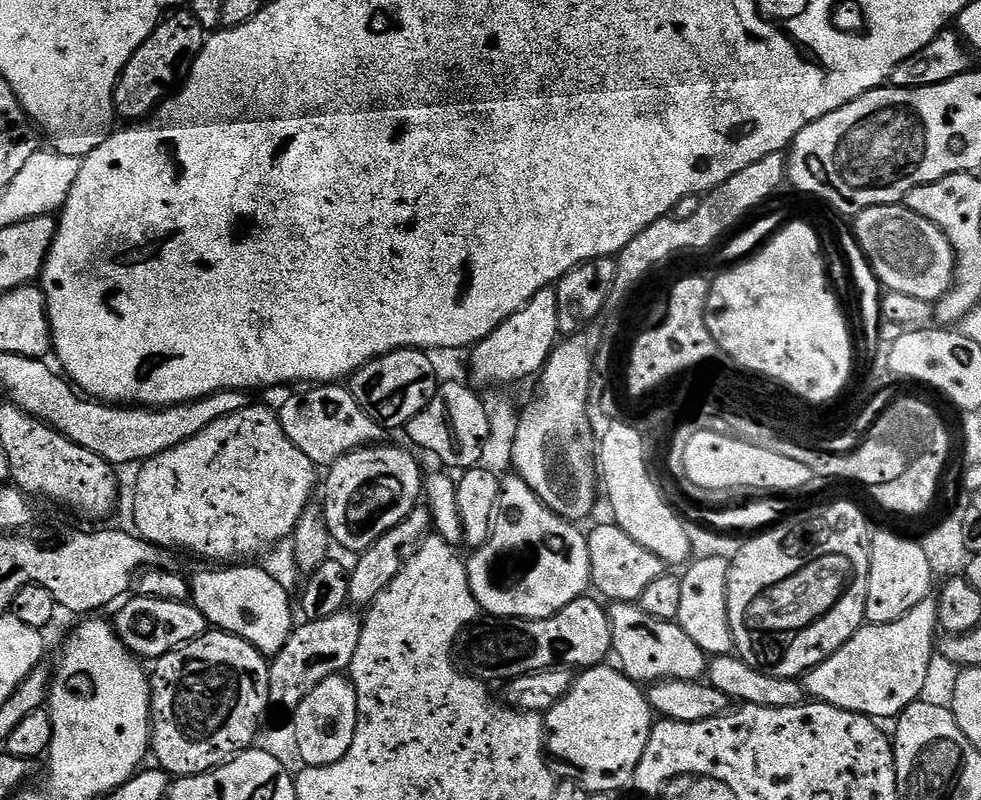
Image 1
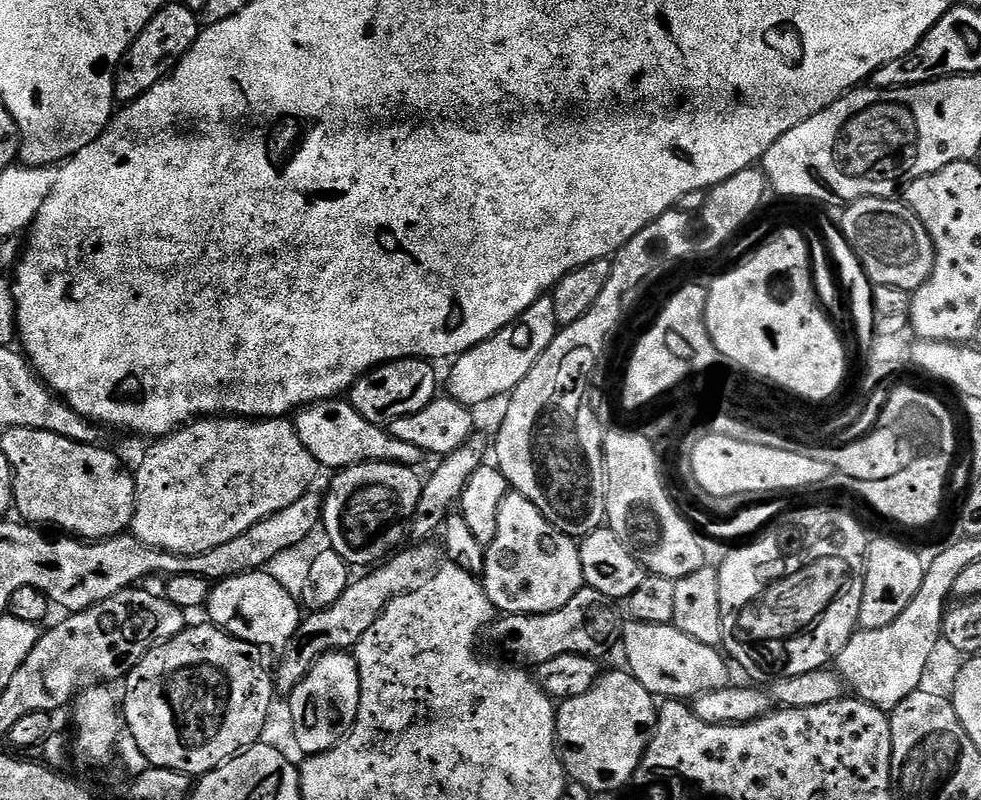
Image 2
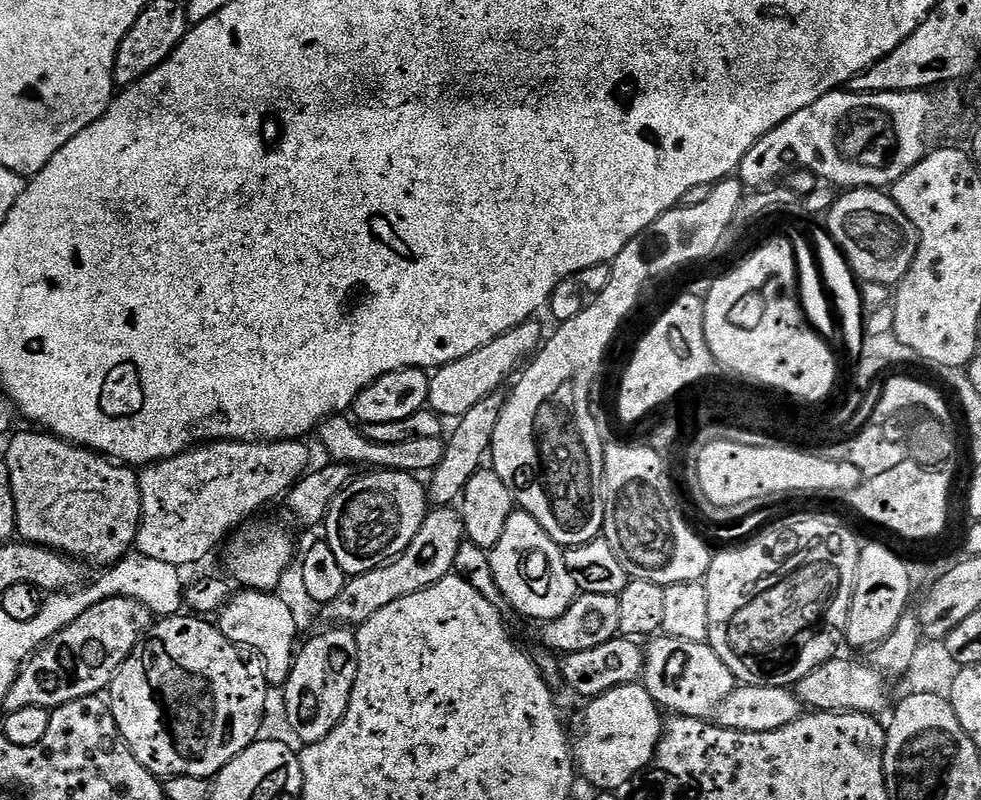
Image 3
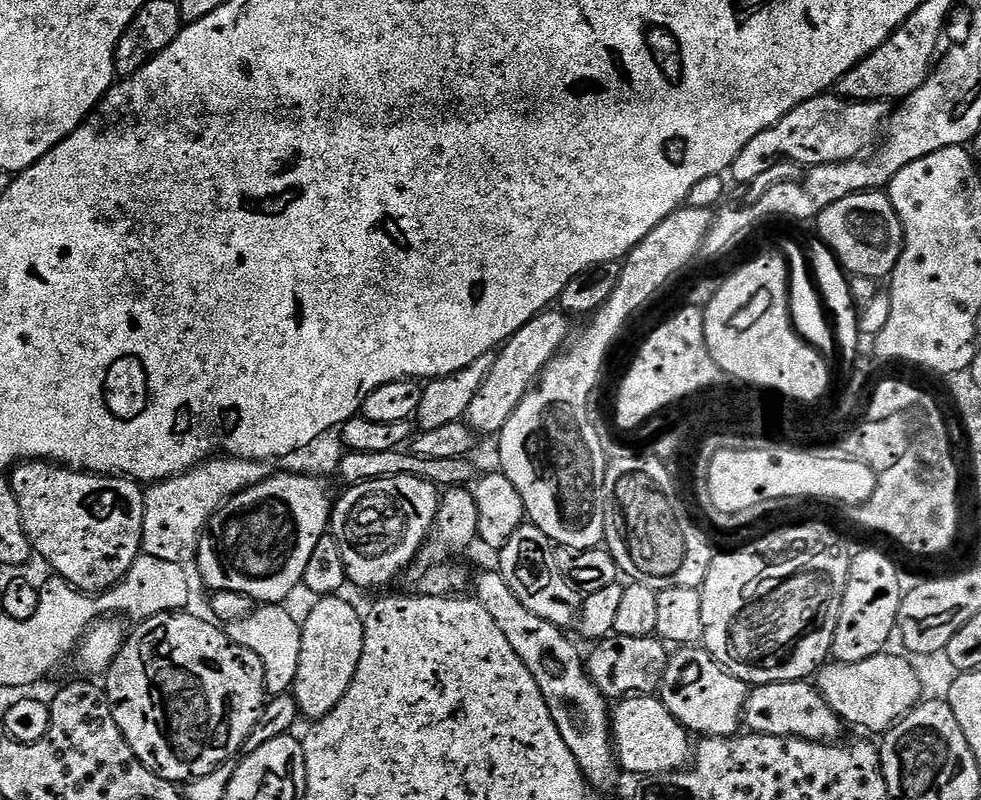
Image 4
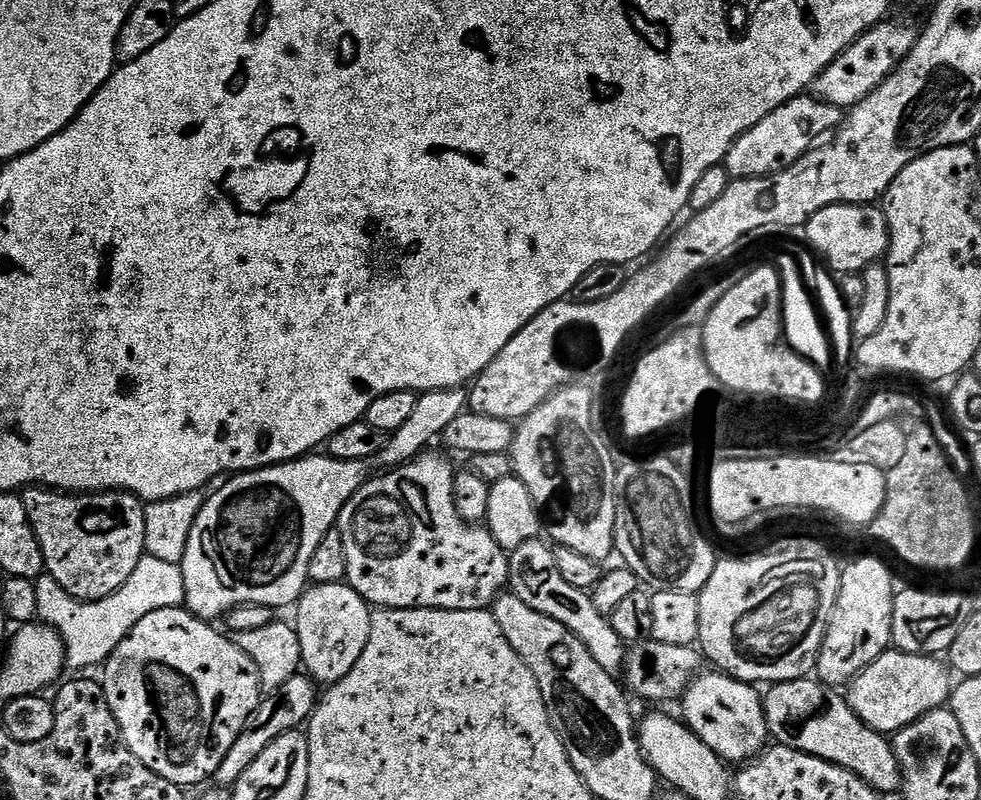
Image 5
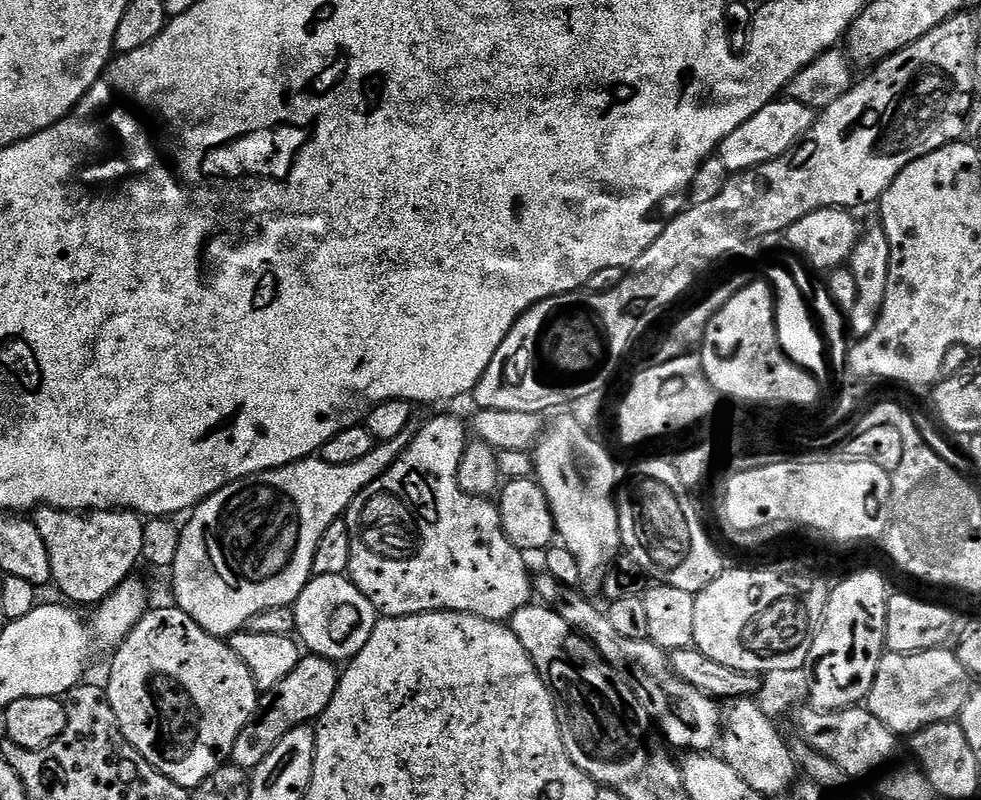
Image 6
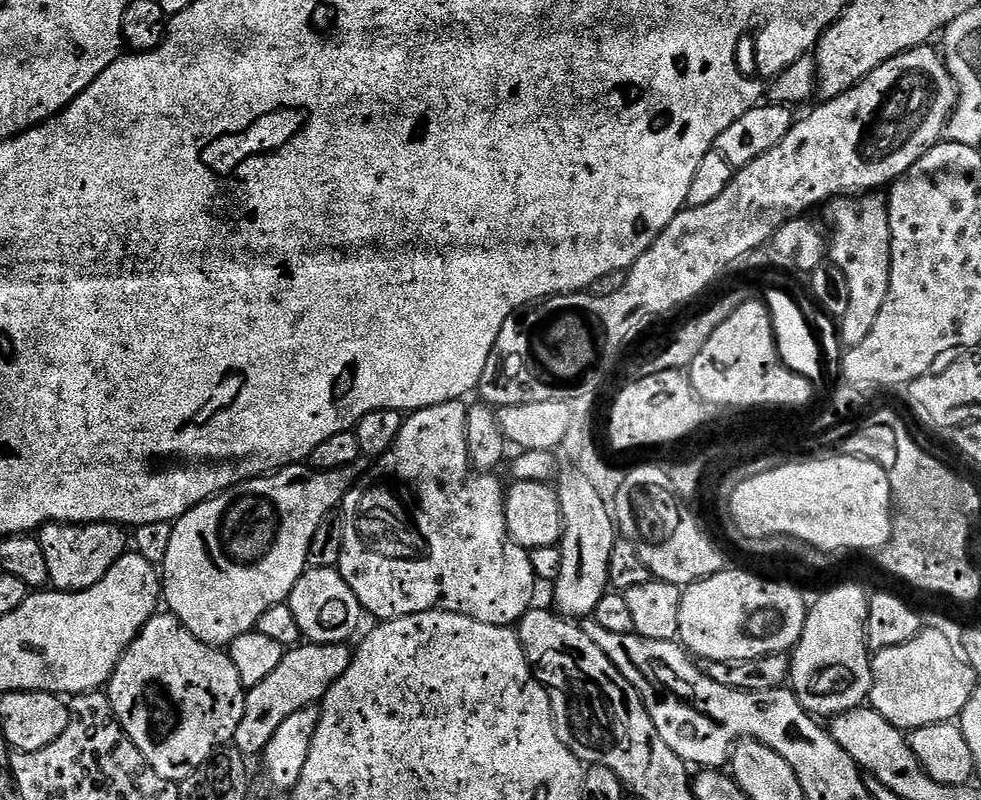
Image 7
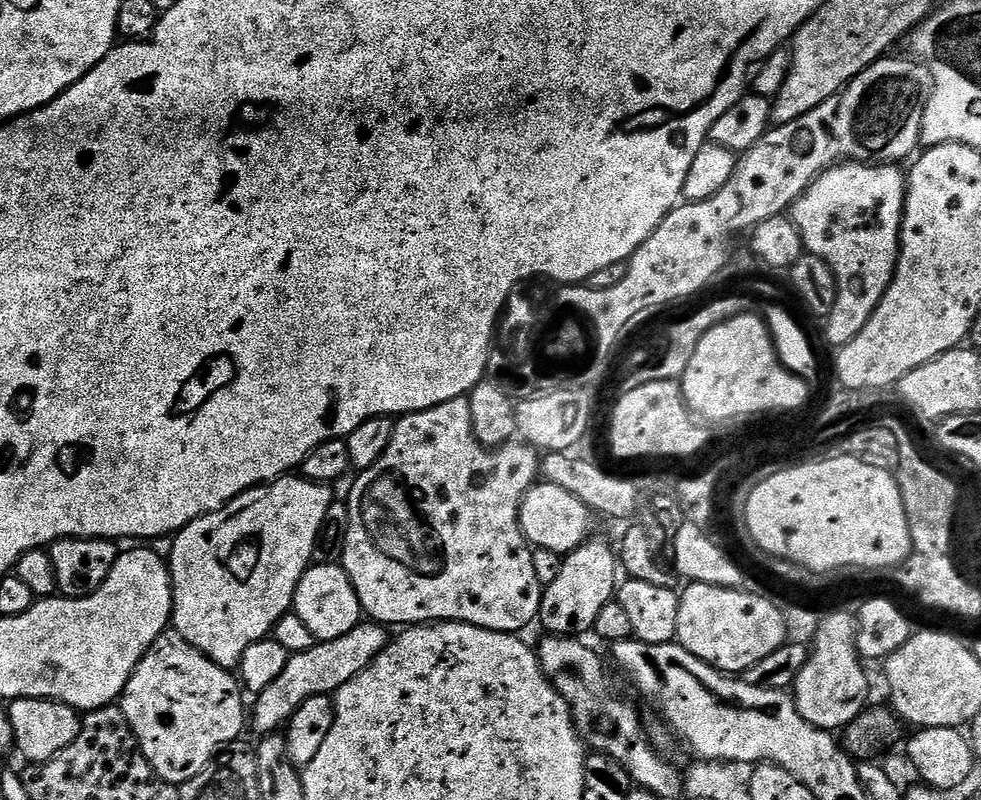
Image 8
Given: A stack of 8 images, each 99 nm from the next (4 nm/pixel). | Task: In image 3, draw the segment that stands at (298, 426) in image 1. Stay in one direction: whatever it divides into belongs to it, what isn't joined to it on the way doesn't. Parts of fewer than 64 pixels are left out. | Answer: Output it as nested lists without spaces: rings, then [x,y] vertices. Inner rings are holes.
[[[337,414],[329,416],[321,423],[318,429],[320,440],[324,448],[329,452],[333,461],[359,466],[369,464],[372,470],[387,470],[390,472],[407,472],[409,474],[431,473],[442,462],[445,441],[441,438],[410,438],[410,442],[394,442],[393,444],[379,444],[370,442],[370,438],[364,436],[363,431],[351,419]]]

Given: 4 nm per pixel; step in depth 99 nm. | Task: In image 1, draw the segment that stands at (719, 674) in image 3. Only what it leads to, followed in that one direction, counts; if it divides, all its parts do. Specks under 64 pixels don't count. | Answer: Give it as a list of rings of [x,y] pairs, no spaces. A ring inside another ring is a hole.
[[[616,602],[608,608],[612,620],[612,651],[624,675],[637,682],[699,680],[705,675],[709,657],[671,620],[650,618],[632,602]]]

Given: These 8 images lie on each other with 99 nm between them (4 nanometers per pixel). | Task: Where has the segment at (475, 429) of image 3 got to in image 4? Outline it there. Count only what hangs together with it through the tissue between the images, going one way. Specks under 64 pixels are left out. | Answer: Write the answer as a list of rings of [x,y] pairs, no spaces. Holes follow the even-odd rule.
[[[545,310],[504,341],[502,347],[495,353],[486,382],[468,407],[466,423],[473,432],[499,433],[512,411],[520,405],[520,399],[539,380],[540,373],[548,367],[552,357],[565,347],[569,339],[568,323],[569,317],[563,311]]]

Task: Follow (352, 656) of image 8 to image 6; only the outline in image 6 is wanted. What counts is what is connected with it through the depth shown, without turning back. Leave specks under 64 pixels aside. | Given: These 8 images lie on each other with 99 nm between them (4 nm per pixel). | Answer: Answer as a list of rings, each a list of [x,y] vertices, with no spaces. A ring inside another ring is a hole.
[[[311,654],[301,655],[298,666],[294,666],[294,670],[290,670],[290,674],[286,674],[286,678],[282,678],[274,690],[259,697],[256,713],[234,742],[231,763],[245,770],[256,769],[268,757],[270,750],[274,750],[276,743],[290,734],[290,730],[319,721],[326,706],[330,706],[339,681],[340,672],[333,661]]]

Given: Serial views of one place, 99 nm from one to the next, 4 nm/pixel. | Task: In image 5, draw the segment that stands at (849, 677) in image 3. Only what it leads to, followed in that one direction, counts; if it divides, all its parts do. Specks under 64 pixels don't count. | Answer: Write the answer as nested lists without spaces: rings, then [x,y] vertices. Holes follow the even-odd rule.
[[[899,650],[883,652],[847,685],[848,704],[854,714],[858,714],[862,722],[866,722],[866,726],[885,734],[900,732],[910,726],[910,722],[949,703],[954,679],[952,680],[953,673],[946,664],[944,669],[943,663],[945,664],[943,659],[934,656],[919,656]]]

